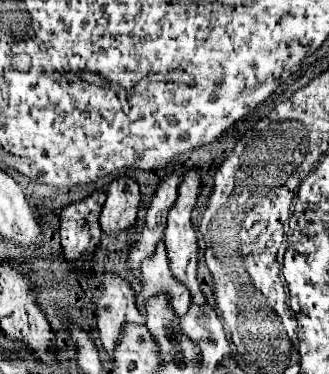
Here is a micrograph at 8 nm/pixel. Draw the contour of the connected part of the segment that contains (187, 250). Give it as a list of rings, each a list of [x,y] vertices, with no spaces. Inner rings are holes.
[[[189,170],[179,186],[179,196],[175,200],[175,204],[171,206],[169,210],[169,218],[167,218],[167,228],[165,228],[165,246],[167,246],[167,258],[169,258],[169,266],[171,266],[171,272],[173,276],[183,282],[187,288],[191,286],[191,302],[197,304],[197,306],[203,306],[205,304],[205,296],[201,294],[201,288],[199,288],[199,282],[197,282],[197,238],[195,238],[195,230],[193,230],[193,224],[191,224],[191,212],[193,212],[193,206],[197,202],[197,196],[199,196],[199,174],[197,170]],[[185,278],[191,278],[191,284],[187,284]]]

